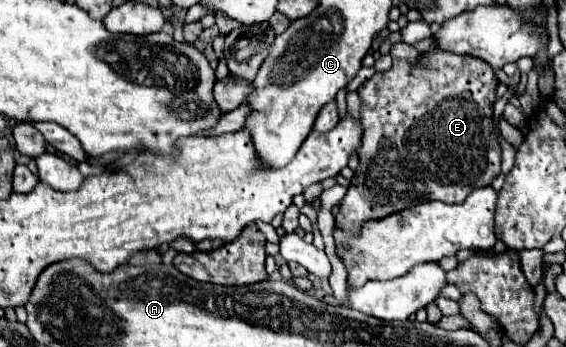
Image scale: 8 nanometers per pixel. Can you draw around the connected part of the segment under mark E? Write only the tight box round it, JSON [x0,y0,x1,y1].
[335,54,501,234]

